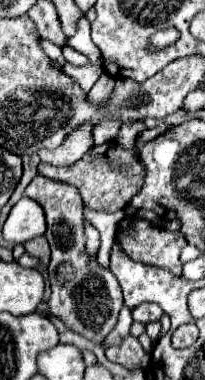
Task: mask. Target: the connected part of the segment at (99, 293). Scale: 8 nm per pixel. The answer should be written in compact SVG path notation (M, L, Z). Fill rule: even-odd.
M38 174L26 188L26 196L36 200L44 208L48 222L46 240L52 248L52 260L48 266L52 296L48 304L52 316L60 318L70 330L94 340L96 344L102 344L116 326L124 300L122 290L118 288L118 280L114 280L112 272L102 268L96 258L90 260L86 252L84 202L80 198L80 192L70 184L56 182Z

